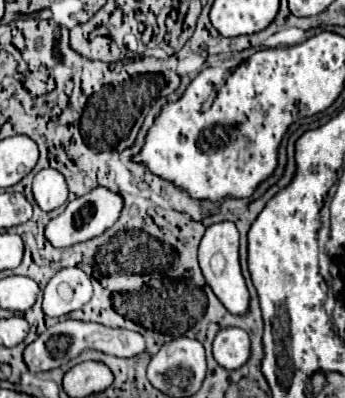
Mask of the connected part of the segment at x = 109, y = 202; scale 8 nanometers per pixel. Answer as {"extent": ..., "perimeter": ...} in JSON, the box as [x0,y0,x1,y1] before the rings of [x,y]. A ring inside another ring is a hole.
{"extent":[45,188,123,248],"perimeter":[[[95,188],[89,194],[73,200],[67,204],[65,212],[59,214],[57,218],[53,218],[47,226],[45,226],[45,238],[55,246],[55,248],[67,248],[85,240],[91,240],[99,234],[103,234],[107,228],[111,228],[117,218],[119,212],[123,208],[123,198],[107,188]]]}

